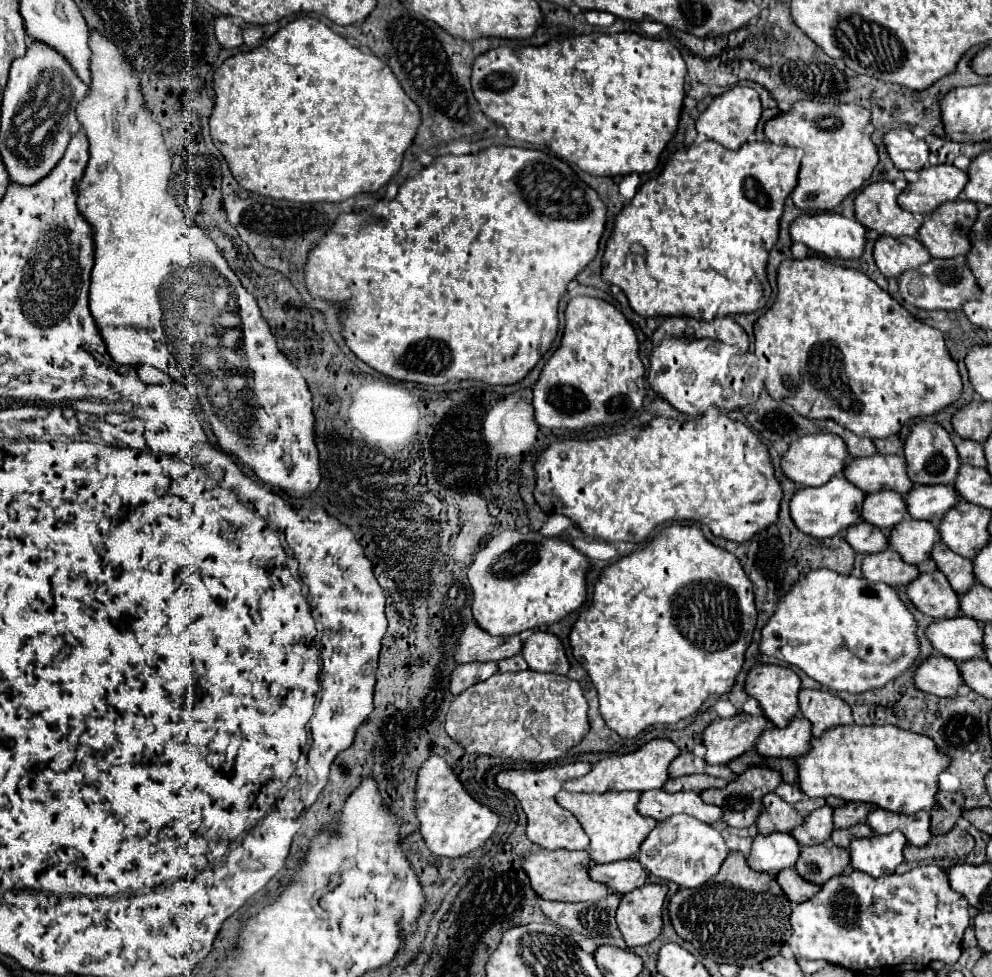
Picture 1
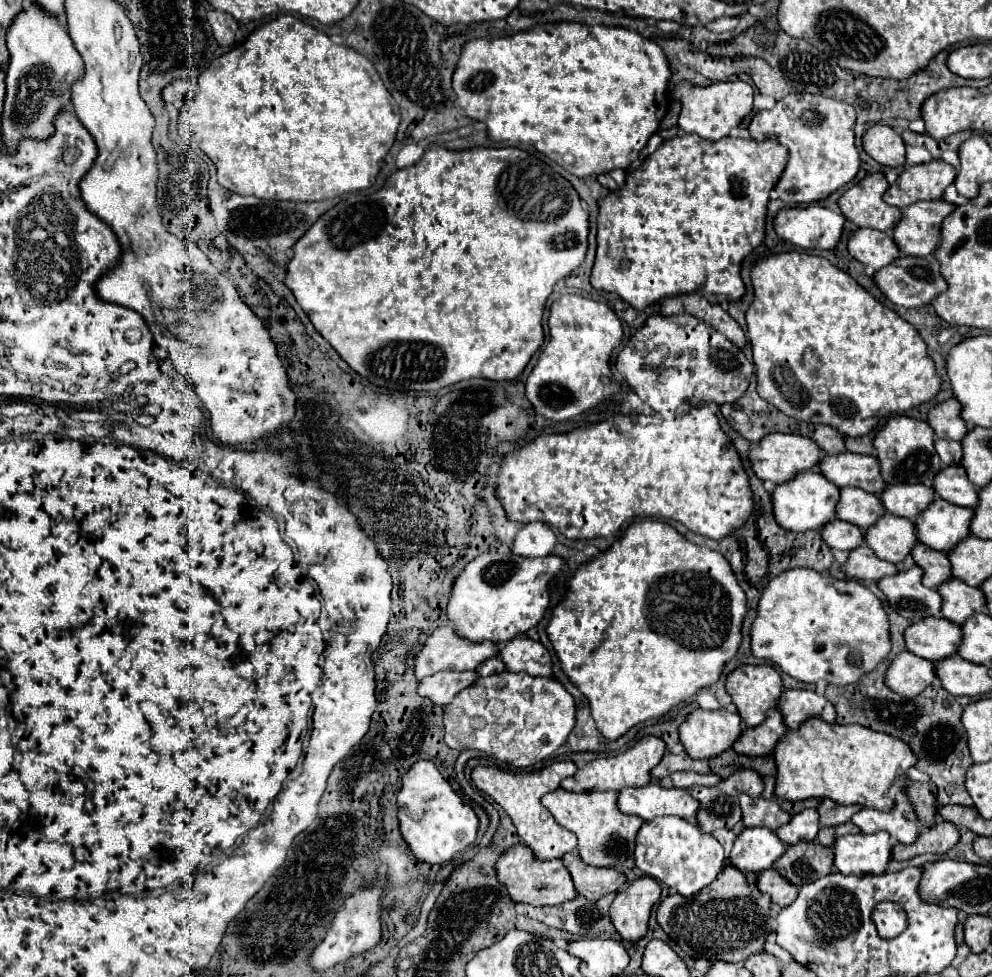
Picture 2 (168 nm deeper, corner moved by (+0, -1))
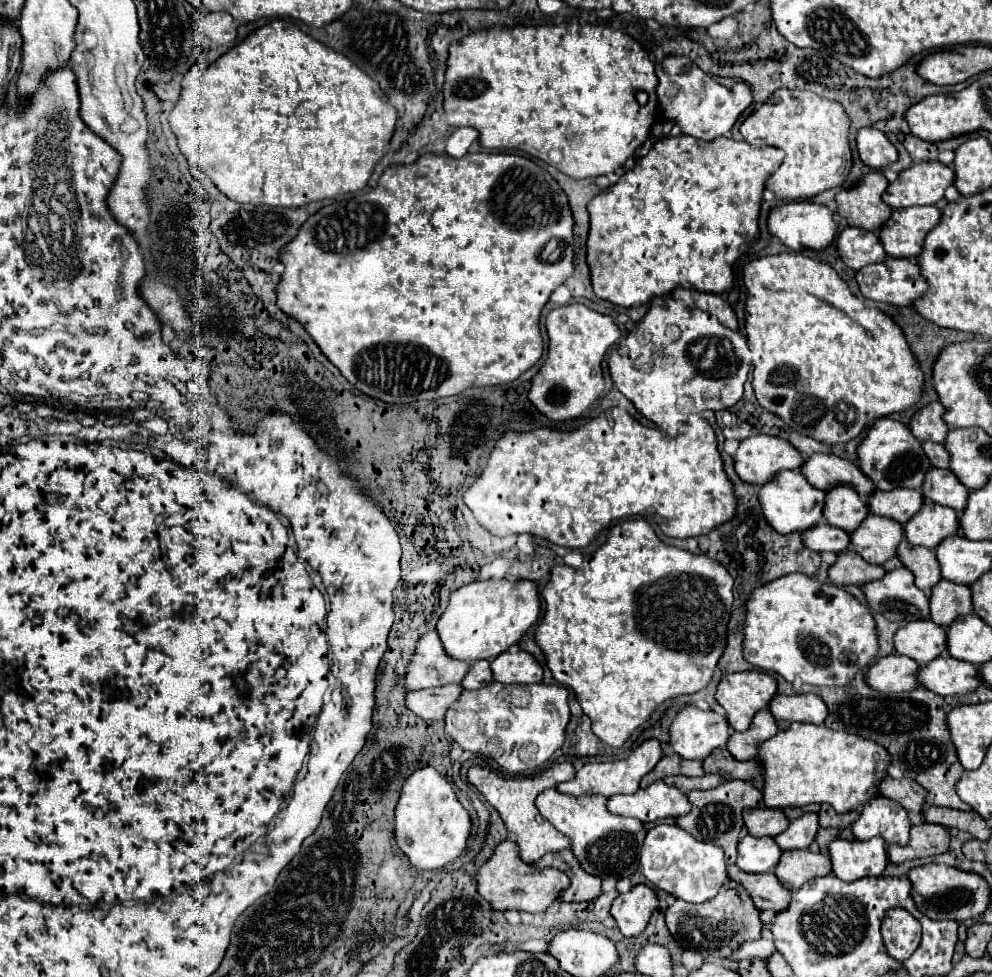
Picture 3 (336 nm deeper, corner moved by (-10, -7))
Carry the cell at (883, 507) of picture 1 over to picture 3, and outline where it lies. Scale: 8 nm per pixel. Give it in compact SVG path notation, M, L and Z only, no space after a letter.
M834 487L826 493L824 519L844 531L854 531L868 515L868 505L852 487Z

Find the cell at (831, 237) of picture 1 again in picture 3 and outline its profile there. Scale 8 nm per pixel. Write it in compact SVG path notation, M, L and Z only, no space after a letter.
M792 201L792 203L784 203L780 207L770 209L768 219L766 219L768 231L778 237L786 247L800 251L800 249L822 249L826 245L830 245L836 237L836 223L832 221L832 211L824 205L812 203L812 201Z

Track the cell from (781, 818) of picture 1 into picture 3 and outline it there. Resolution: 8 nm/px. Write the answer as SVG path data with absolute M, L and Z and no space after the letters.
M746 809L742 813L744 825L752 837L774 837L788 827L788 819L782 809Z

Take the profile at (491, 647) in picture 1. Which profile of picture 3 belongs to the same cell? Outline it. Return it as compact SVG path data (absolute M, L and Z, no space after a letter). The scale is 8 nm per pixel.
M426 631L418 643L412 661L406 667L404 689L418 691L430 687L442 687L448 683L460 683L468 671L466 661L450 659L442 649L436 631Z

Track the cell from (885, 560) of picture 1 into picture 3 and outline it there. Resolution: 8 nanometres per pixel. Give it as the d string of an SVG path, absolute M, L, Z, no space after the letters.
M846 549L836 555L834 565L830 565L828 569L828 579L834 585L846 585L846 583L862 585L862 583L884 577L884 573L886 571L880 565L866 563L862 557L856 555L856 551Z

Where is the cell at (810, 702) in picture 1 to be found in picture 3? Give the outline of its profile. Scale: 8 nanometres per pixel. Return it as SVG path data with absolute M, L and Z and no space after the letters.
M814 693L776 695L768 703L768 709L770 709L770 713L772 713L772 717L774 717L774 721L778 723L780 729L790 727L790 723L794 723L794 721L822 725L826 715L828 715L826 703Z

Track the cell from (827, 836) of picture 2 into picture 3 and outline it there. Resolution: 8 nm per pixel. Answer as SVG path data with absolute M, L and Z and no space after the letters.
M820 827L818 829L818 835L816 835L816 843L818 843L820 851L826 851L828 849L828 843L832 839L840 837L840 833L842 833L842 829L824 829L824 827Z

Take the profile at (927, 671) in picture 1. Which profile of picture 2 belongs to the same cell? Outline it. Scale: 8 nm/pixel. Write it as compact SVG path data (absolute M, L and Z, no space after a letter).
M902 651L886 671L886 685L902 697L918 697L936 681L936 665L914 653Z

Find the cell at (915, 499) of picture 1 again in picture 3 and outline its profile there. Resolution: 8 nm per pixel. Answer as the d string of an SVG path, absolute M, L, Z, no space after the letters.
M874 489L874 495L868 499L870 513L882 515L904 525L922 505L922 493L914 489L898 489L898 491L880 491Z

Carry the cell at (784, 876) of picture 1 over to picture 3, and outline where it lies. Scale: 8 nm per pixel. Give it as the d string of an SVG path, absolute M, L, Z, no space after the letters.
M728 865L726 871L732 881L736 881L748 891L748 895L752 897L754 905L760 911L764 909L782 911L790 903L790 891L778 883L774 873L762 873L762 875L744 873L736 865Z

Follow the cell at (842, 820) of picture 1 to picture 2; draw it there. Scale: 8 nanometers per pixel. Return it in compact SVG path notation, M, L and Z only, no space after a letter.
M824 799L822 805L818 807L820 813L820 825L822 827L836 827L842 823L848 823L854 813L858 813L862 805L838 805L836 801Z

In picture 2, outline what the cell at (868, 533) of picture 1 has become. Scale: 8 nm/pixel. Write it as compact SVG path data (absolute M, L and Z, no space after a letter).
M834 519L822 529L822 539L834 549L852 551L864 543L864 531L852 523Z

